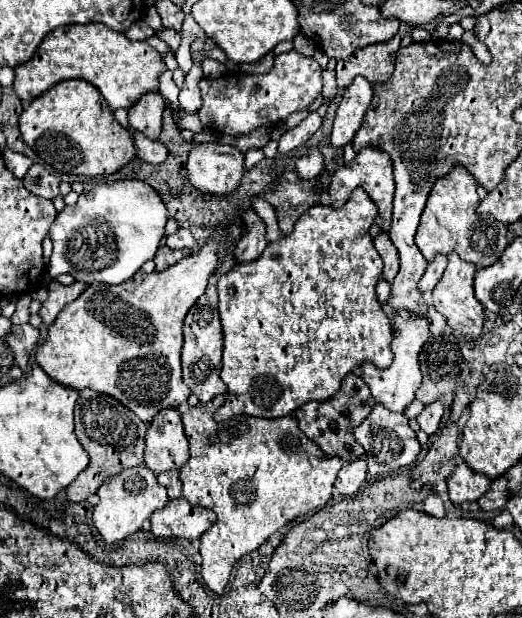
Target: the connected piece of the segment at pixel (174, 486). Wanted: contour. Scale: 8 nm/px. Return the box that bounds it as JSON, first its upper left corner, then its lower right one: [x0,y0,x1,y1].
[156,470,182,498]

